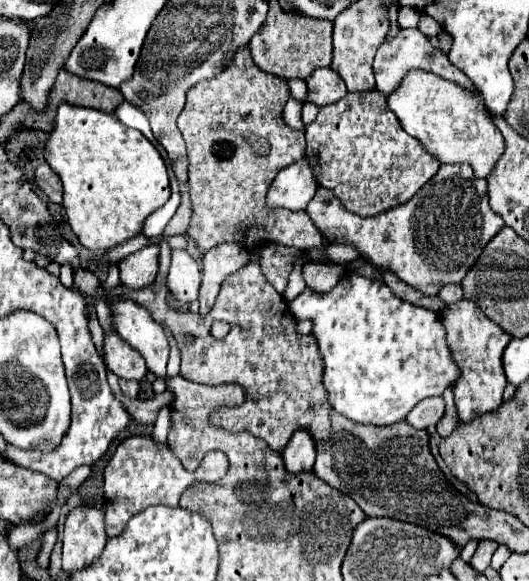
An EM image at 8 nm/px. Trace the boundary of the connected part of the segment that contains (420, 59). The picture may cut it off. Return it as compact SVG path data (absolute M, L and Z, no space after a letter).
M399 29L399 33L395 35L395 39L383 43L375 55L375 63L373 63L373 71L375 71L375 79L377 79L377 89L381 89L381 93L389 95L397 85L399 81L403 79L403 75L409 71L409 69L425 69L425 71L433 71L453 83L459 83L463 85L465 89L475 89L473 83L469 83L469 79L455 67L449 63L447 55L443 55L437 47L433 47L429 43L429 39L419 31L419 29Z

